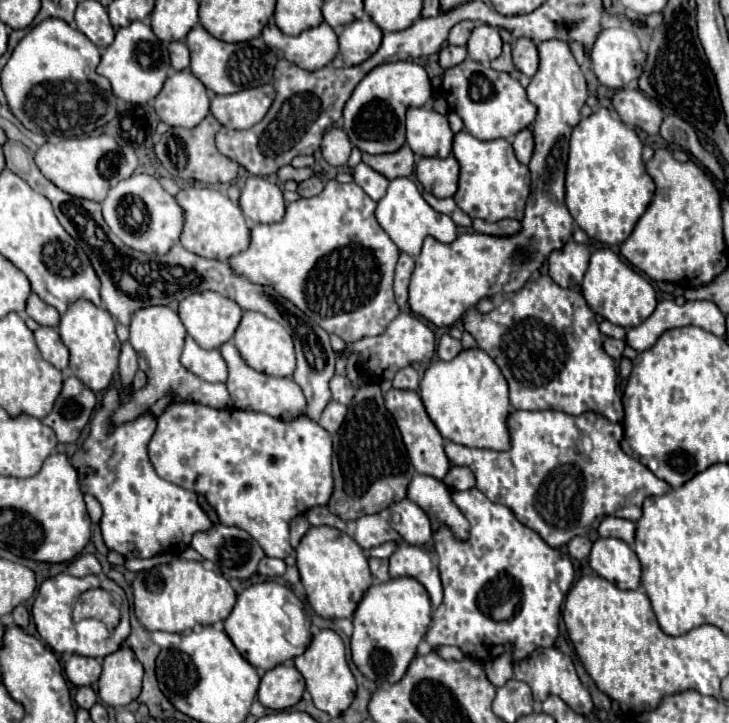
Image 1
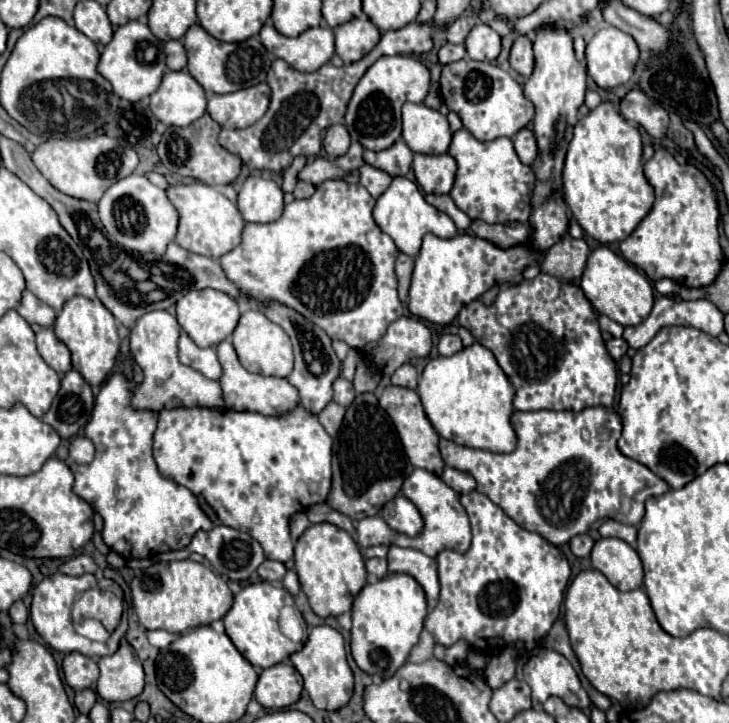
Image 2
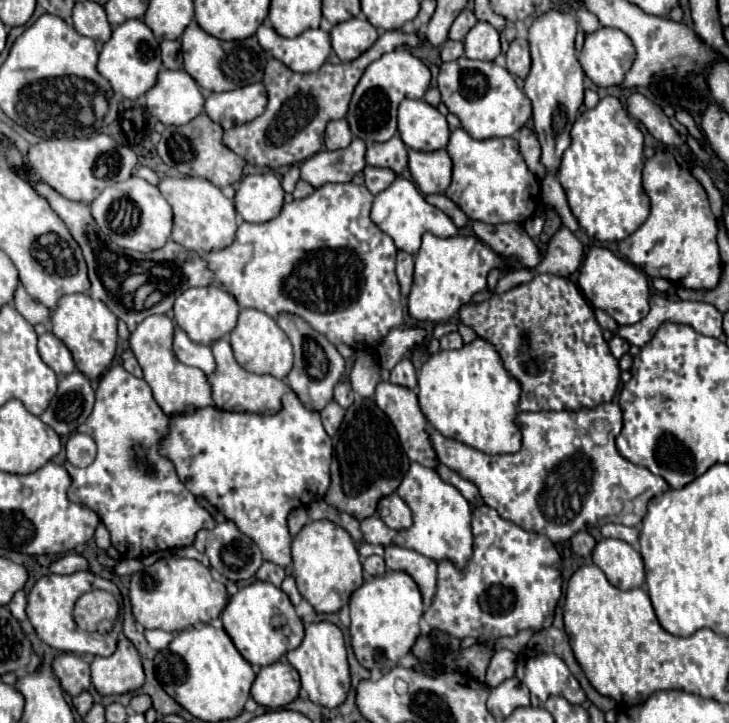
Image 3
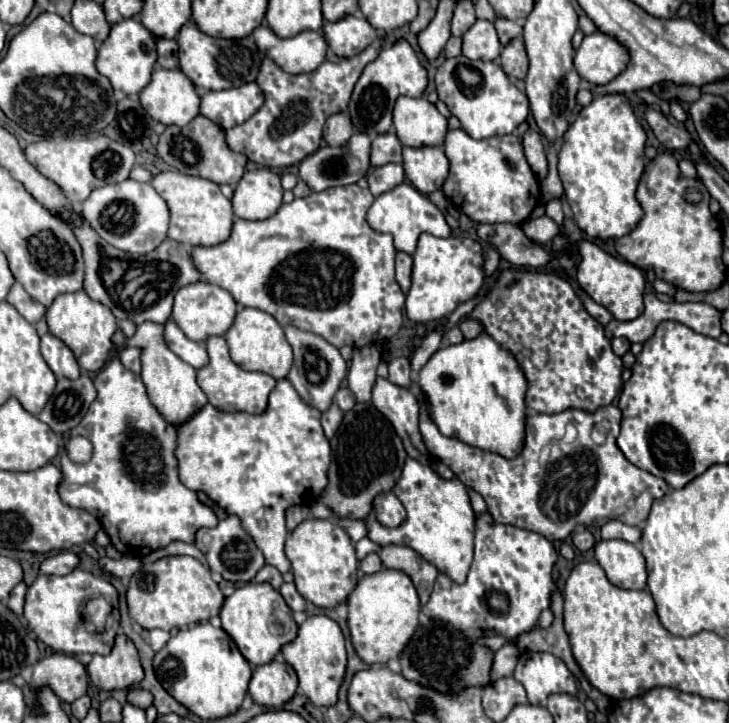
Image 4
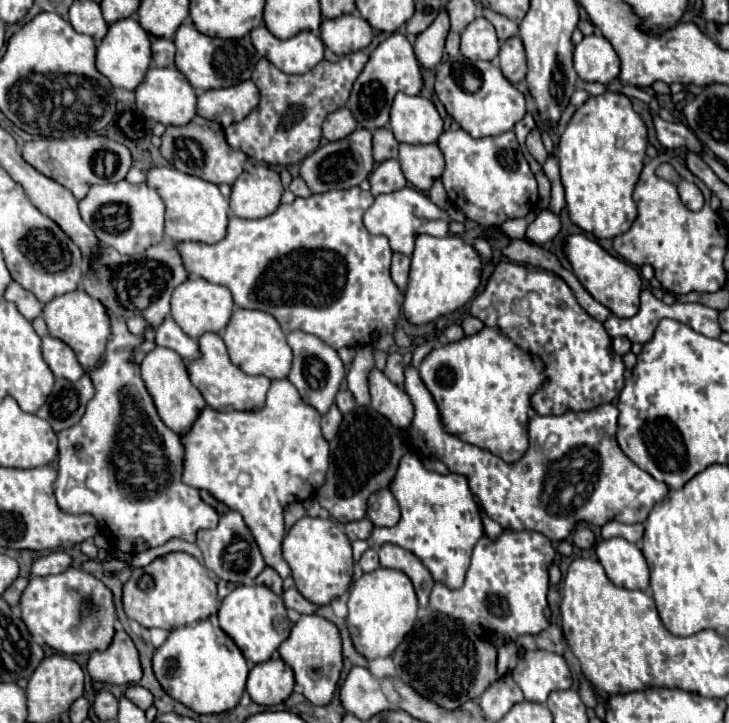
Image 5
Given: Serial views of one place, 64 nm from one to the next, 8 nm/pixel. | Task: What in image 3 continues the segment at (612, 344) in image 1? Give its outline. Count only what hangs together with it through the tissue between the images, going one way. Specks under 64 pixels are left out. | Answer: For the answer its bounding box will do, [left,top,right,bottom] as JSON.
[610,336,630,358]

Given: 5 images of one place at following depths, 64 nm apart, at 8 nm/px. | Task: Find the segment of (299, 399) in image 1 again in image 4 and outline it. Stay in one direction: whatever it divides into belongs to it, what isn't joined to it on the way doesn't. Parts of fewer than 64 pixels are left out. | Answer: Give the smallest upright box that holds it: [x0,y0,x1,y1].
[196,336,276,414]

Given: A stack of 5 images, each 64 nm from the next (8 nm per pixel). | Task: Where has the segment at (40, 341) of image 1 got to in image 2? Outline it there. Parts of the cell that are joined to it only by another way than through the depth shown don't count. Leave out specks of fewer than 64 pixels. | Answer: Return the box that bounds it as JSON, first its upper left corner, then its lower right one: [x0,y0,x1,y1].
[36,328,72,376]

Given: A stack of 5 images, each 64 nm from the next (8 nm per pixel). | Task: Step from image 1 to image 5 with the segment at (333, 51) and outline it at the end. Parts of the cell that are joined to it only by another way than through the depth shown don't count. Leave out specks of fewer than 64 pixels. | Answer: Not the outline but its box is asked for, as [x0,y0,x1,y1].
[250,26,324,74]

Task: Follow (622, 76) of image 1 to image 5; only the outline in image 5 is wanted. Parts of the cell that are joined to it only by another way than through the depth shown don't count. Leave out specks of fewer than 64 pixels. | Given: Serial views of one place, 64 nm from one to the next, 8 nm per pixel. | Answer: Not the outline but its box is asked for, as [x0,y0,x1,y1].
[574,34,620,84]

